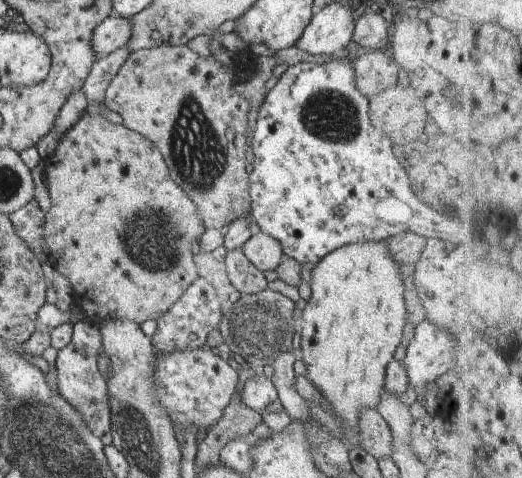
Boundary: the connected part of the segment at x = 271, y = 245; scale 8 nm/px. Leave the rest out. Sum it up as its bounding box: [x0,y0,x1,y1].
[242,232,285,270]

